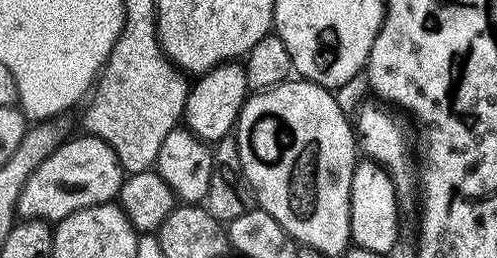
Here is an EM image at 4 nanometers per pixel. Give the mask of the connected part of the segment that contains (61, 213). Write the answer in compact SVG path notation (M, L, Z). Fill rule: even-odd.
M79 136L73 141L65 140L26 179L16 204L17 214L23 220L55 223L86 207L107 205L119 198L126 174L118 155L102 139Z

